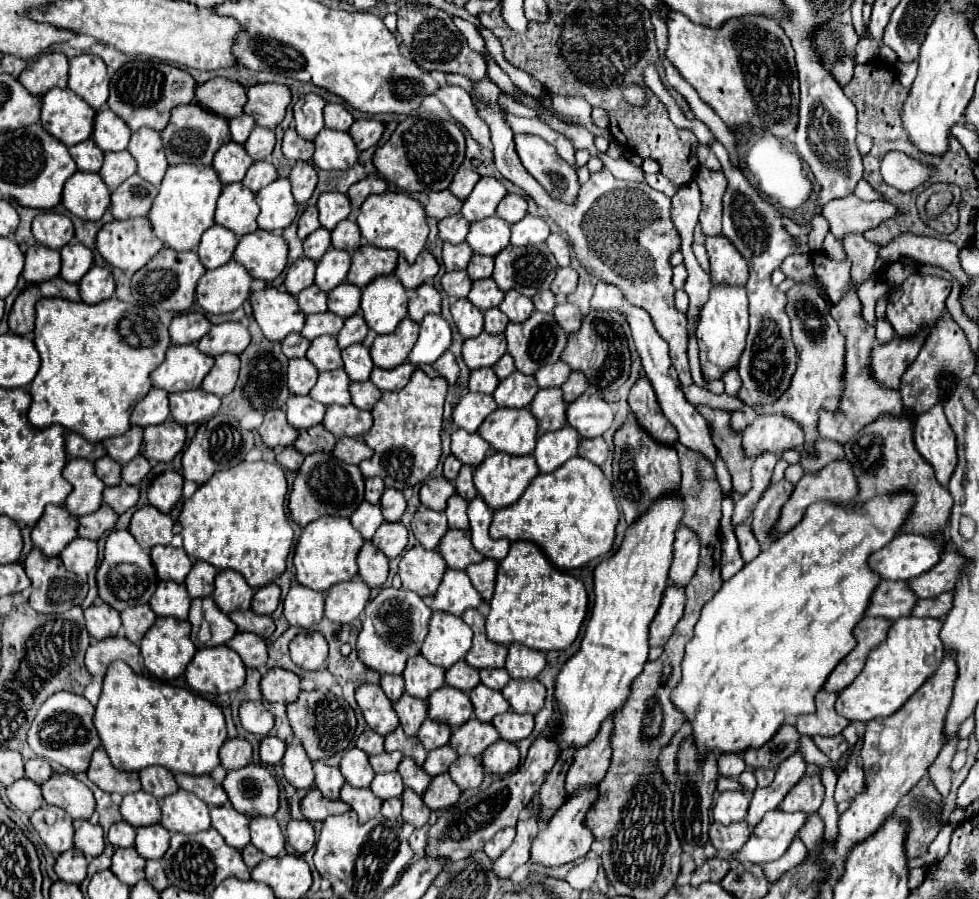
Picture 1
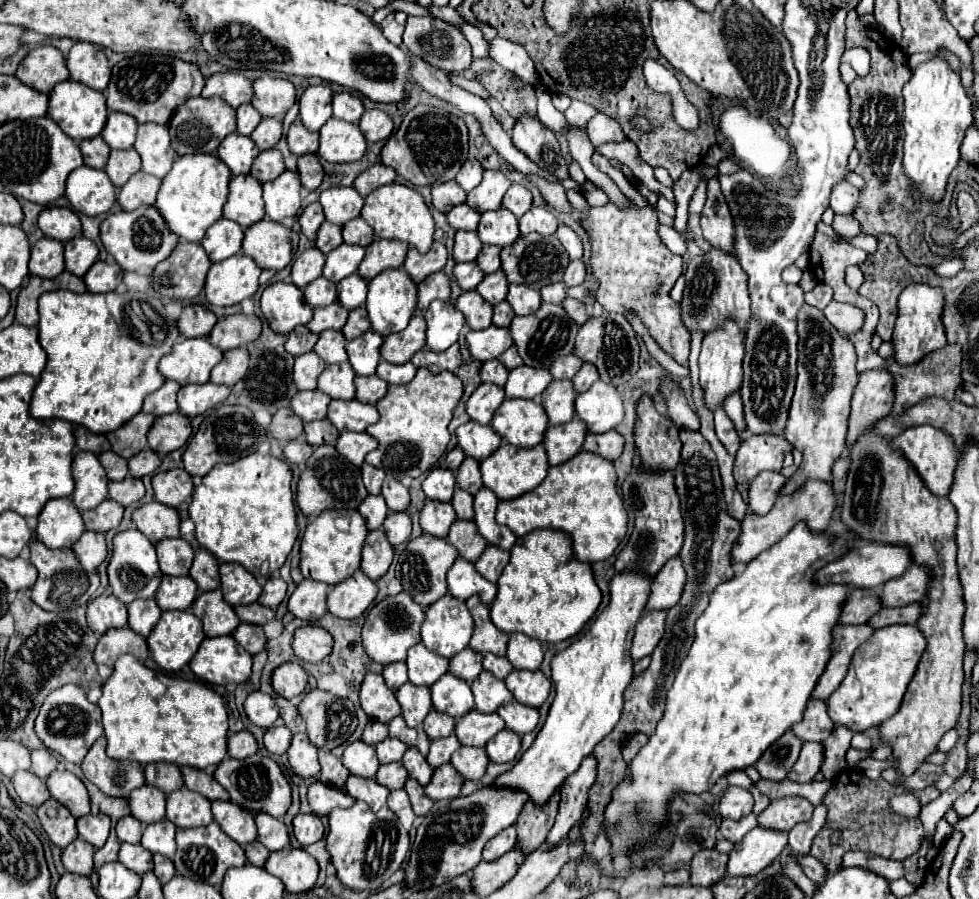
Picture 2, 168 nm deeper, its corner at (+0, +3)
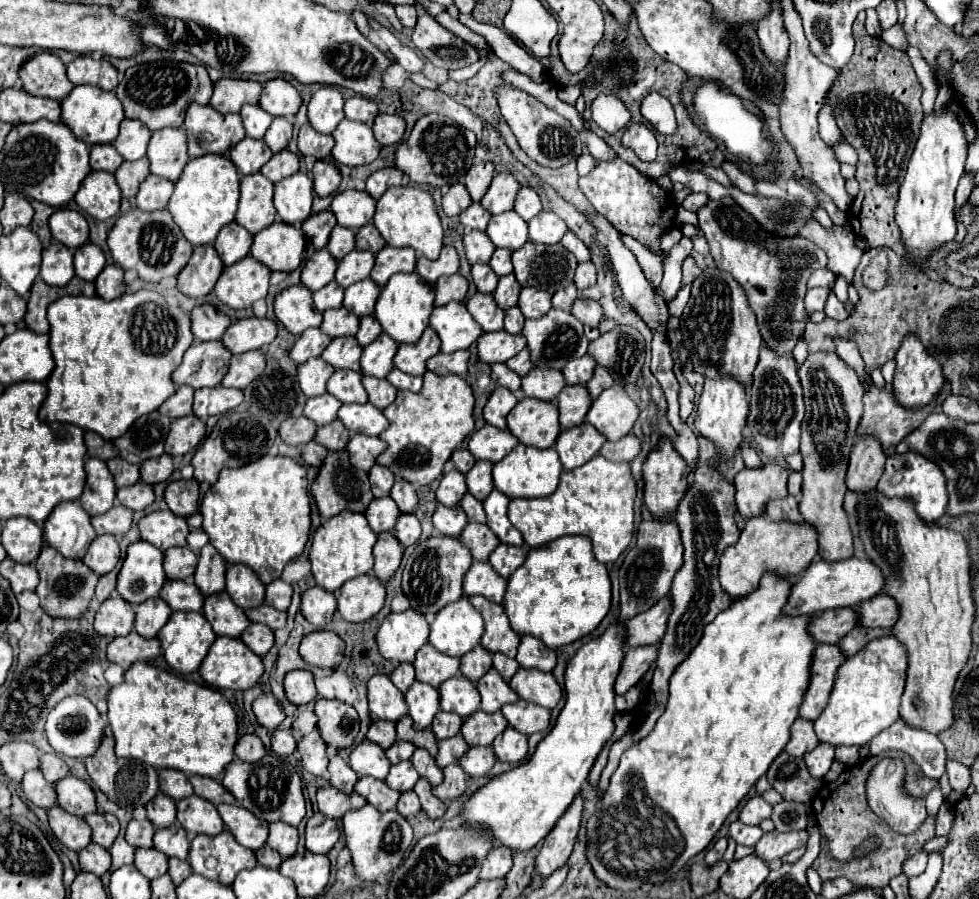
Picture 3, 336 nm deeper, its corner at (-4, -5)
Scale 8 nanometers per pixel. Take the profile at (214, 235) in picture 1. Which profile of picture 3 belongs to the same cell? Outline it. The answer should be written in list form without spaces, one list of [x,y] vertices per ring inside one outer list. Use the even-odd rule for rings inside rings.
[[[238,222],[226,224],[214,242],[214,248],[218,250],[224,266],[230,266],[240,258],[244,258],[250,252],[250,246],[252,246],[252,234]]]

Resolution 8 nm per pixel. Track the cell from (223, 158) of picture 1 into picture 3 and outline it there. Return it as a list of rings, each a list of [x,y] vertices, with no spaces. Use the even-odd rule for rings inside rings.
[[[244,138],[236,146],[228,150],[228,158],[234,162],[240,174],[254,174],[260,172],[260,168],[272,158],[272,152],[268,150],[264,140],[254,140],[254,138]]]

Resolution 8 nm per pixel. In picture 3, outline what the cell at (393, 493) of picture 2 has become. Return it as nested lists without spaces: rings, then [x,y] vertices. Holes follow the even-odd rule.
[[[398,480],[390,492],[392,500],[398,504],[400,512],[414,512],[416,506],[418,506],[418,496],[416,496],[416,490],[410,482],[406,480]]]

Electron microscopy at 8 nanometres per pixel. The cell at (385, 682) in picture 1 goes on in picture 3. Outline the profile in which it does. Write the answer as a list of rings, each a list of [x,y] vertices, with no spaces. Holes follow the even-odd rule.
[[[402,662],[394,668],[394,672],[390,674],[394,686],[398,686],[398,690],[408,690],[412,686],[412,682],[416,680],[416,674],[414,674],[414,666],[410,662]]]

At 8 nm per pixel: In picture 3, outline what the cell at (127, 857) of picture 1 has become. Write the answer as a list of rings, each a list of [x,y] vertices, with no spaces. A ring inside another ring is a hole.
[[[136,848],[134,866],[150,880],[168,872],[168,856],[156,848]]]

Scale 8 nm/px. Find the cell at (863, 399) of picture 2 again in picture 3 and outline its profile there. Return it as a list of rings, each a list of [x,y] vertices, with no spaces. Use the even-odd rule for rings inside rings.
[[[866,438],[866,442],[856,442],[850,452],[846,486],[858,494],[870,492],[872,488],[876,488],[878,476],[882,476],[884,462],[886,456],[882,454],[882,446],[878,446],[874,438]]]

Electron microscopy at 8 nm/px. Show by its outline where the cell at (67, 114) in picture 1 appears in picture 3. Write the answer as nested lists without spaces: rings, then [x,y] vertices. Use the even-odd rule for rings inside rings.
[[[76,86],[70,96],[62,100],[62,120],[70,130],[88,146],[94,144],[110,144],[118,136],[120,122],[124,120],[122,102],[116,98],[114,92],[100,90],[98,86]]]

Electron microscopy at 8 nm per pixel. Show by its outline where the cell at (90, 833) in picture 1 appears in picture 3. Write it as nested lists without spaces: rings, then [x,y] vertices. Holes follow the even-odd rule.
[[[94,812],[94,814],[86,814],[84,820],[92,828],[92,842],[100,844],[102,848],[110,848],[118,836],[118,830],[120,830],[116,816]]]

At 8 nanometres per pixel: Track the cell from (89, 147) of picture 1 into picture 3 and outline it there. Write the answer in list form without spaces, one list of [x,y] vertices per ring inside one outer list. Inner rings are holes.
[[[96,144],[90,148],[90,166],[92,170],[116,172],[116,168],[124,162],[124,158],[116,152],[112,144]]]

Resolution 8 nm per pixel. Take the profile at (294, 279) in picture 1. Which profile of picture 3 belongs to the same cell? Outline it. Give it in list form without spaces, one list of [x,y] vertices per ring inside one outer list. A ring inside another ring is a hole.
[[[316,250],[312,254],[312,258],[304,264],[302,268],[302,284],[310,290],[316,292],[322,286],[326,286],[328,282],[334,280],[334,272],[336,272],[336,258],[326,250]]]

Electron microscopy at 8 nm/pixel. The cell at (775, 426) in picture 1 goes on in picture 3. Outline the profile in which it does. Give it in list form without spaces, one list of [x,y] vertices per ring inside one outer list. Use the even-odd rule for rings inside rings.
[[[766,464],[760,470],[748,470],[736,474],[736,506],[744,520],[762,516],[766,504],[776,498],[788,496],[786,490],[788,472],[778,464]]]

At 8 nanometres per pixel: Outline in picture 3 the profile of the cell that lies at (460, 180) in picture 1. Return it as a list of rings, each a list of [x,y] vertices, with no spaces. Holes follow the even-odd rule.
[[[490,162],[474,164],[464,176],[464,184],[472,196],[472,202],[480,202],[494,178],[494,166]]]

